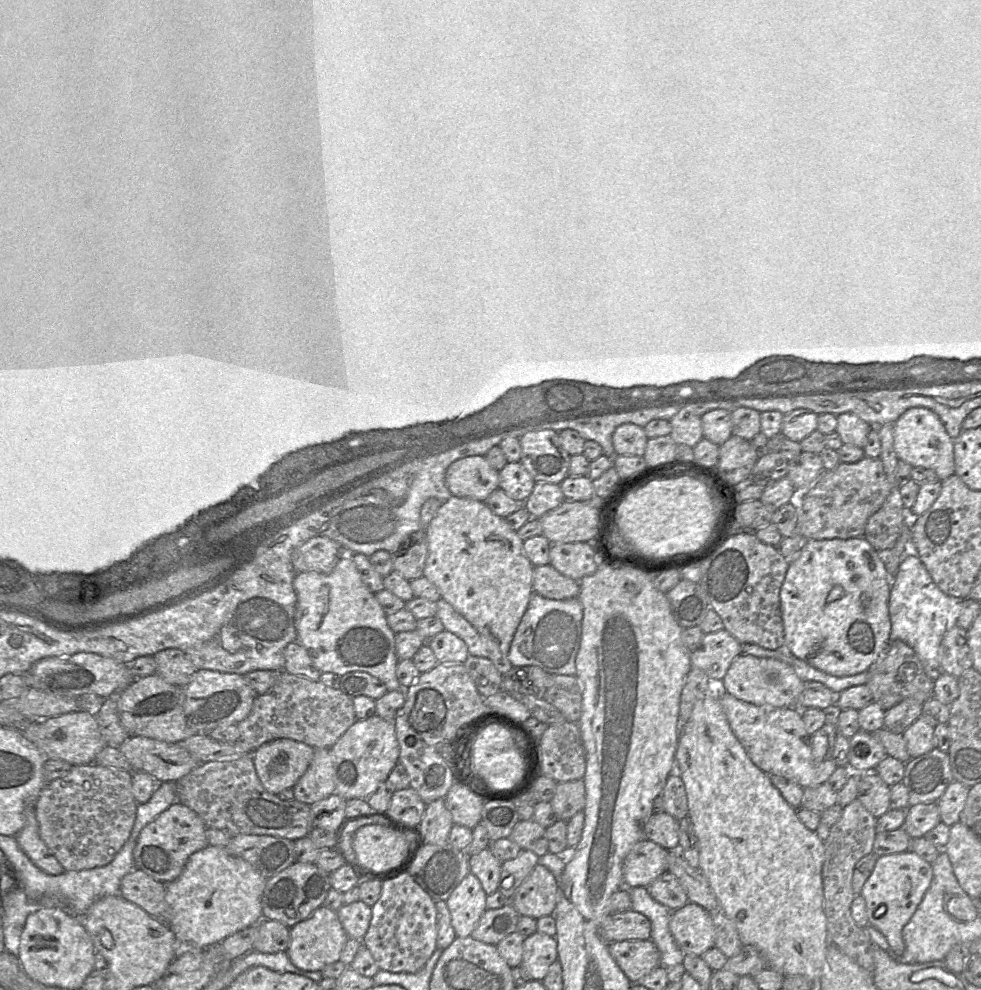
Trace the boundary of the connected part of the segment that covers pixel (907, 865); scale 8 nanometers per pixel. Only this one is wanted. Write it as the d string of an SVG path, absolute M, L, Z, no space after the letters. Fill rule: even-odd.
M905 852L878 856L874 869L861 890L866 902L866 916L871 926L880 931L896 955L903 954L902 929L909 922L933 878L932 864L916 853Z

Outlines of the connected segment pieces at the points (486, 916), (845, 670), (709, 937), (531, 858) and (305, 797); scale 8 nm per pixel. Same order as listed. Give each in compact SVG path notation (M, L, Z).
M508 902L499 909L486 909L471 937L485 944L497 945L516 932L520 915Z
M864 537L804 540L799 557L788 566L780 590L784 649L833 676L852 676L868 671L891 642L890 583L885 565Z
M688 902L673 911L669 928L676 945L684 955L701 957L714 947L715 928L712 915L695 903Z
M521 850L516 858L502 863L498 890L506 899L512 899L515 891L537 864L539 856L532 851Z
M314 748L313 759L306 772L293 786L294 799L312 805L332 795L335 791L335 768L330 748Z

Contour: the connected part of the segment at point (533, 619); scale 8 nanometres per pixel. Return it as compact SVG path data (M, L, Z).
M533 591L511 642L509 661L514 667L538 666L552 675L576 676L575 659L580 647L582 619L583 608L578 597L555 600Z

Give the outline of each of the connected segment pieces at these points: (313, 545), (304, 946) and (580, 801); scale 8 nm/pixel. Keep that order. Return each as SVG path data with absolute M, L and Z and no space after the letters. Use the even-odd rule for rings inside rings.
M314 537L292 553L296 573L315 571L330 573L343 555L341 546L328 537Z
M323 905L317 908L310 917L290 928L290 945L286 952L297 968L321 972L327 965L340 961L342 949L348 939L337 911Z
M583 779L559 782L553 798L549 801L558 820L568 821L577 812L583 811L586 802Z

